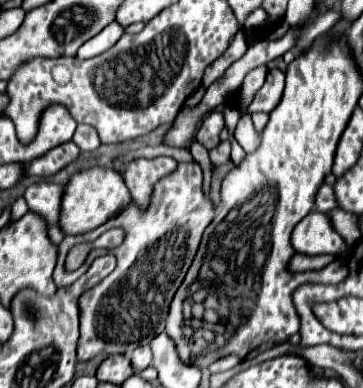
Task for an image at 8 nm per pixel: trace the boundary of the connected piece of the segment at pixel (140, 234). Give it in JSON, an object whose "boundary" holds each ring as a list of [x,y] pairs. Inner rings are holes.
{"boundary":[[[179,162],[173,174],[167,174],[153,188],[153,198],[149,198],[149,210],[137,210],[137,202],[131,202],[117,218],[101,224],[97,230],[89,234],[65,236],[57,246],[57,266],[53,272],[53,280],[57,288],[71,286],[97,256],[117,254],[117,268],[95,288],[87,290],[79,298],[81,310],[81,338],[77,344],[77,360],[85,362],[97,356],[105,346],[117,344],[117,354],[131,354],[141,340],[151,336],[159,326],[159,332],[165,330],[165,318],[169,312],[169,302],[181,286],[201,242],[201,236],[209,222],[215,216],[215,208],[211,198],[203,192],[203,172],[197,162]],[[123,228],[125,240],[121,246],[113,250],[91,250],[85,264],[75,270],[65,270],[65,256],[71,246],[79,242],[97,240],[105,230]]]}

